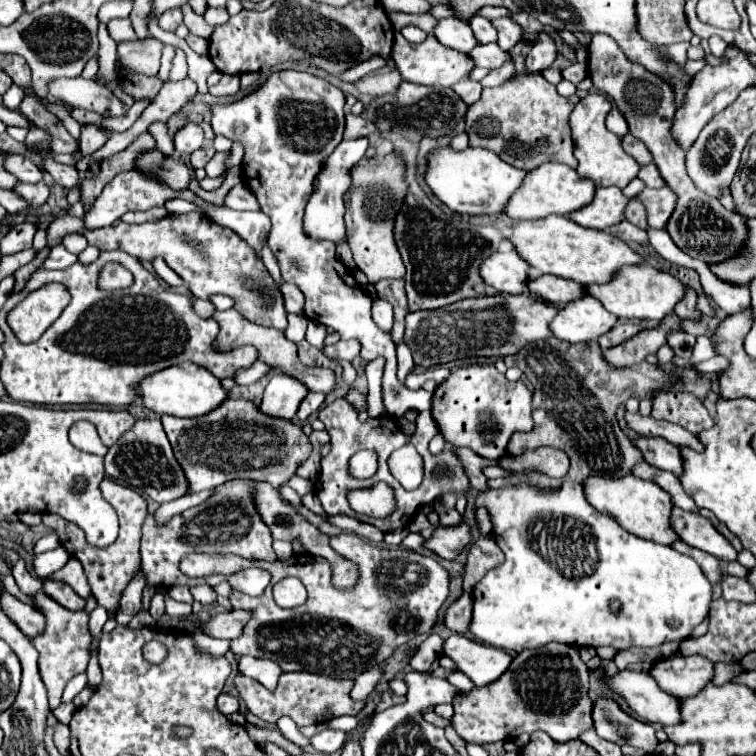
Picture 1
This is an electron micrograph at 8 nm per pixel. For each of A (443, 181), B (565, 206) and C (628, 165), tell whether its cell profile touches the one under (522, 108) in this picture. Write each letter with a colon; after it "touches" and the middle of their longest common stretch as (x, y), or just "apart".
A: touches (499, 157)
B: touches (553, 161)
C: touches (571, 136)

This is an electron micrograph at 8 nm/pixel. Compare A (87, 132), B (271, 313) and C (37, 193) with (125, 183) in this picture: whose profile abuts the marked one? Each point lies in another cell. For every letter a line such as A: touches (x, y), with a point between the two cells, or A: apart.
A: apart
B: touches (101, 227)
C: apart

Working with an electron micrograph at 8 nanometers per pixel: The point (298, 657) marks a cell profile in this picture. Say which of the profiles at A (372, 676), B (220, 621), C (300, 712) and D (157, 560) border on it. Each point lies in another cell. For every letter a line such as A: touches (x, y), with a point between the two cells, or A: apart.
A: touches (364, 671)
B: touches (245, 624)
C: touches (317, 673)
D: touches (216, 554)

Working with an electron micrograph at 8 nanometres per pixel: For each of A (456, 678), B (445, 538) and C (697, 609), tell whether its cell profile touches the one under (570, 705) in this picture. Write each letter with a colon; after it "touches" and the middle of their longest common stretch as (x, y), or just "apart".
A: touches (469, 690)
B: apart
C: touches (548, 643)

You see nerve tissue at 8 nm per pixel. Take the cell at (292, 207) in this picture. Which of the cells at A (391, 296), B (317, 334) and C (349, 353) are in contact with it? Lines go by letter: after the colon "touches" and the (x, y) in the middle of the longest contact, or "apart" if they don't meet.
A: touches (392, 338)
B: touches (317, 322)
C: touches (356, 340)

